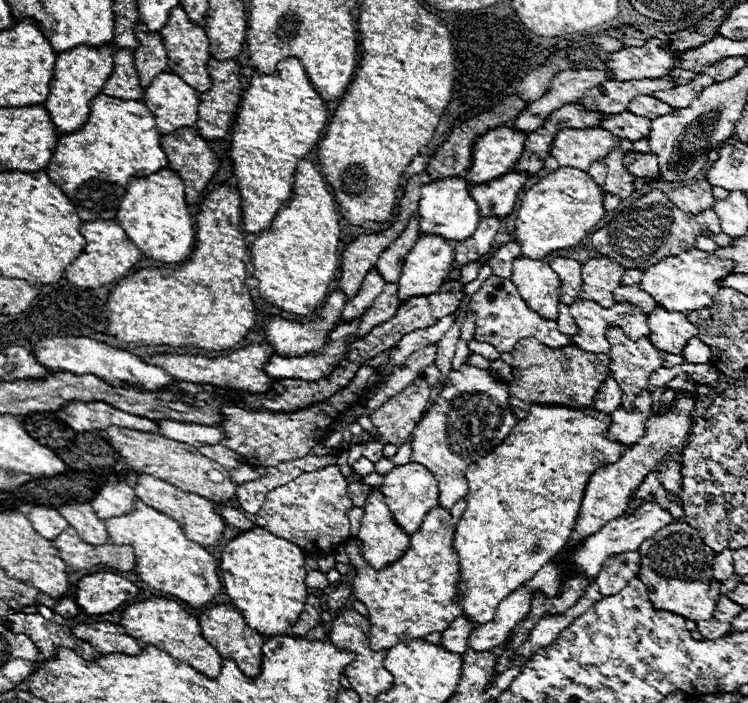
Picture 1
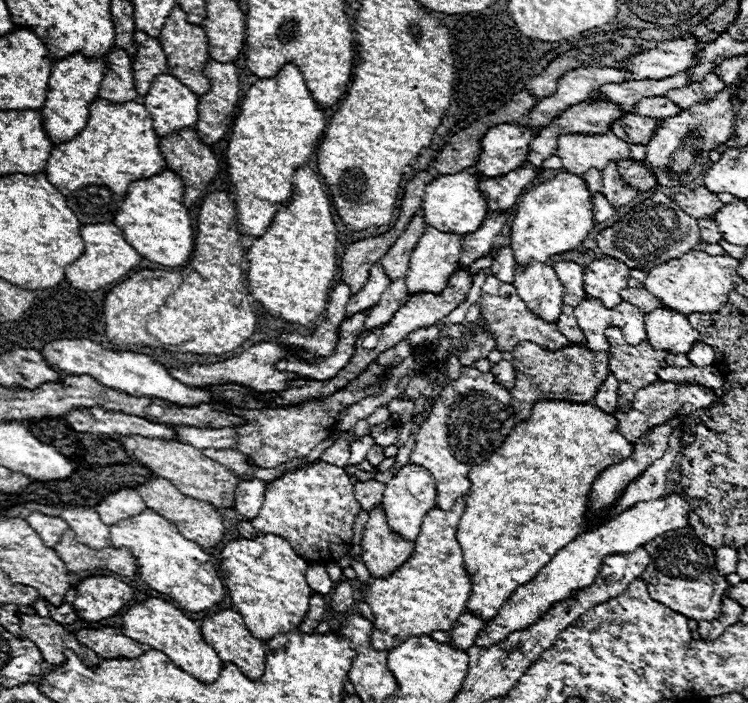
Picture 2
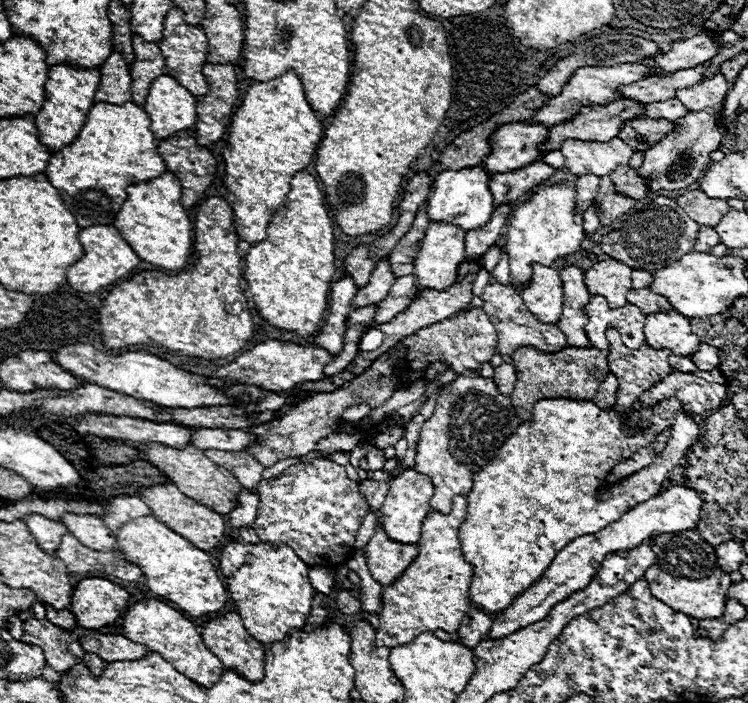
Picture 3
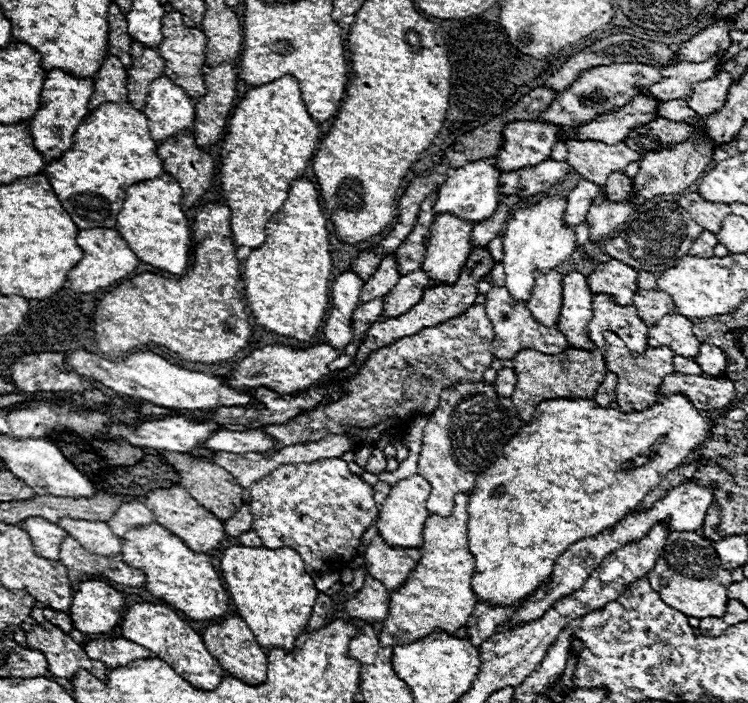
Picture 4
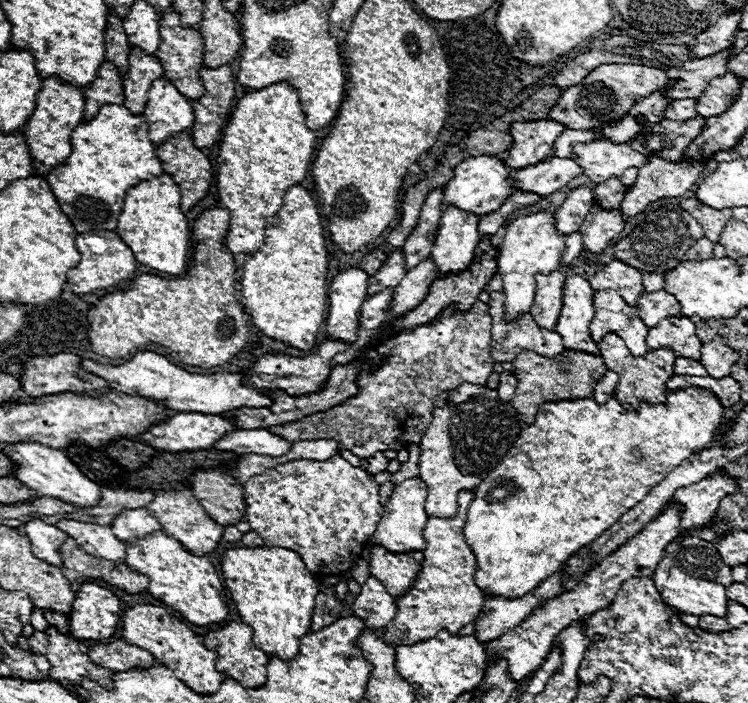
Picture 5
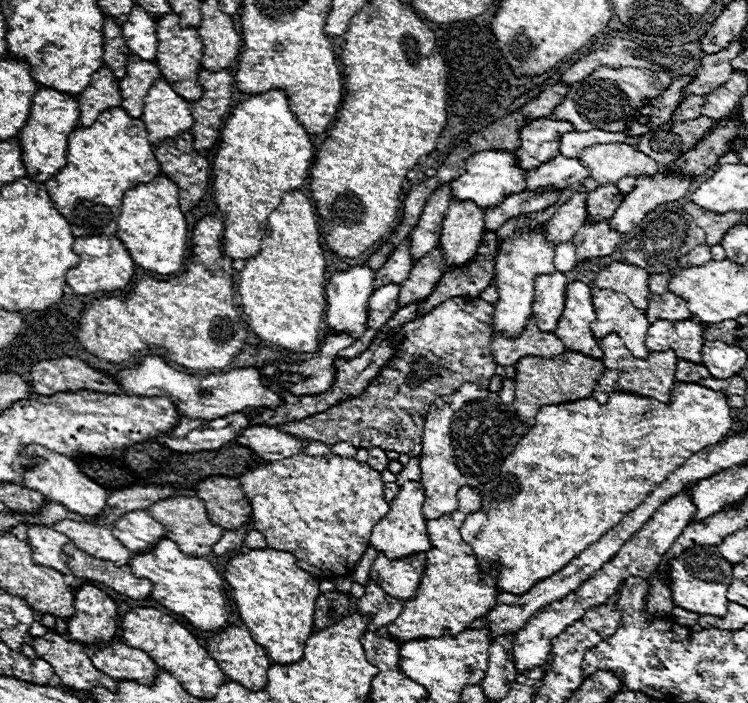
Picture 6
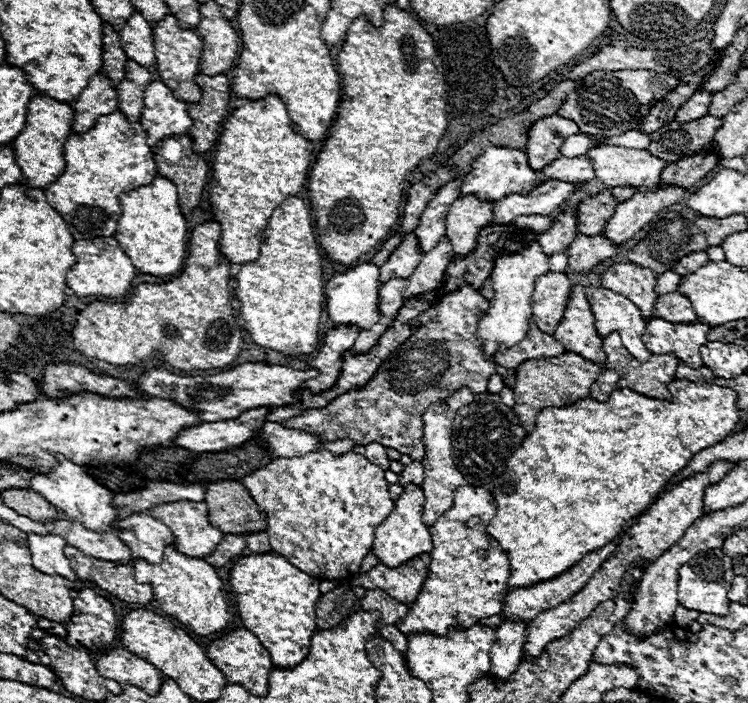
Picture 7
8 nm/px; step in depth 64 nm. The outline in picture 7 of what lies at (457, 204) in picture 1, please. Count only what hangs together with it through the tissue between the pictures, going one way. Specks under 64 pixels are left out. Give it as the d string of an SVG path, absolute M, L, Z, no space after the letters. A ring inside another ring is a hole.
M490 146L486 148L480 158L476 158L472 162L472 172L466 174L462 178L462 188L460 188L460 196L464 194L474 194L478 196L478 200L490 200L490 202L498 202L510 194L528 194L528 188L542 184L542 174L534 172L528 166L528 158L524 154L524 150L514 150L514 148L498 148L498 146Z

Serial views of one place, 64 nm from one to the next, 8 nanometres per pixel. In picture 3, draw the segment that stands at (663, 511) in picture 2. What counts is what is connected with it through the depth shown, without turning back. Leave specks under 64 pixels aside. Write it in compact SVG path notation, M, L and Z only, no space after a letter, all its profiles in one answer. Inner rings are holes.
M672 486L666 492L660 492L658 496L646 500L646 504L638 504L638 506L630 508L630 512L626 512L626 516L622 516L620 520L610 524L610 528L602 528L602 532L594 532L594 536L580 536L578 540L572 540L566 548L562 548L562 552L558 552L558 556L554 558L554 564L550 564L550 568L546 568L546 576L542 576L542 580L538 580L538 584L534 584L534 588L526 588L526 592L522 592L522 596L518 596L518 600L514 600L514 604L510 604L510 608L504 608L496 616L486 638L498 640L502 636L508 636L510 632L516 632L528 624L534 624L534 622L546 618L546 614L550 612L550 608L556 602L572 596L574 592L586 588L592 582L602 560L608 554L636 548L640 542L660 536L664 532L692 530L698 522L700 506L702 506L702 500L698 498L698 494L694 490L684 488L684 486Z

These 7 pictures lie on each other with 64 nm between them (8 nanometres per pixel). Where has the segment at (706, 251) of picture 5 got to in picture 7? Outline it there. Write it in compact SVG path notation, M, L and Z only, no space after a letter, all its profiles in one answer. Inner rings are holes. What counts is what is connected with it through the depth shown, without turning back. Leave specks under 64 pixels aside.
M698 250L698 252L692 252L692 254L684 256L672 270L676 274L682 274L684 276L684 274L690 274L690 272L702 268L706 262L708 262L708 254L704 250Z

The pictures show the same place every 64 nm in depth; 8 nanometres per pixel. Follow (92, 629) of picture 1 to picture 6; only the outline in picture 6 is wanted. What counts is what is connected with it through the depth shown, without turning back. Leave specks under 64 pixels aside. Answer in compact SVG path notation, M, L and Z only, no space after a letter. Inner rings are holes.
M124 642L96 650L92 654L92 664L114 680L128 678L138 680L140 684L152 682L158 672L158 666L150 660L150 656L146 656L146 652L130 648Z

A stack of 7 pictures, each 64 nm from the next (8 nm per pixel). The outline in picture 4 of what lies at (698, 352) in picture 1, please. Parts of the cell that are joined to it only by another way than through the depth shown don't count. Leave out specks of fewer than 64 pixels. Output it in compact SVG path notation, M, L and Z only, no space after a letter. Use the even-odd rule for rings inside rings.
M702 344L700 354L694 358L694 362L710 376L722 376L726 368L726 354L712 344Z

